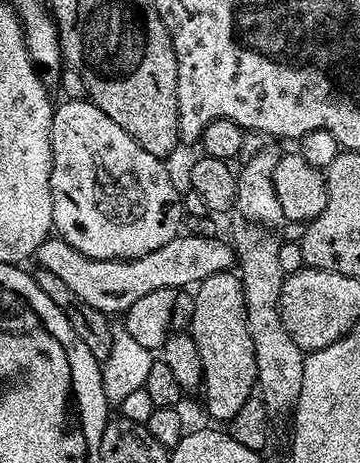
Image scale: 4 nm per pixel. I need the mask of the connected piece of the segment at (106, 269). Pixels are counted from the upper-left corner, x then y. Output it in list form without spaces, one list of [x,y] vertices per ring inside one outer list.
[[[178,234],[146,256],[123,261],[95,261],[71,248],[59,236],[51,236],[37,249],[35,260],[42,269],[54,273],[71,288],[78,302],[90,304],[107,316],[125,313],[140,297],[159,288],[183,290],[189,285],[198,285],[207,276],[230,271],[237,262],[236,250],[230,241],[184,234]]]

